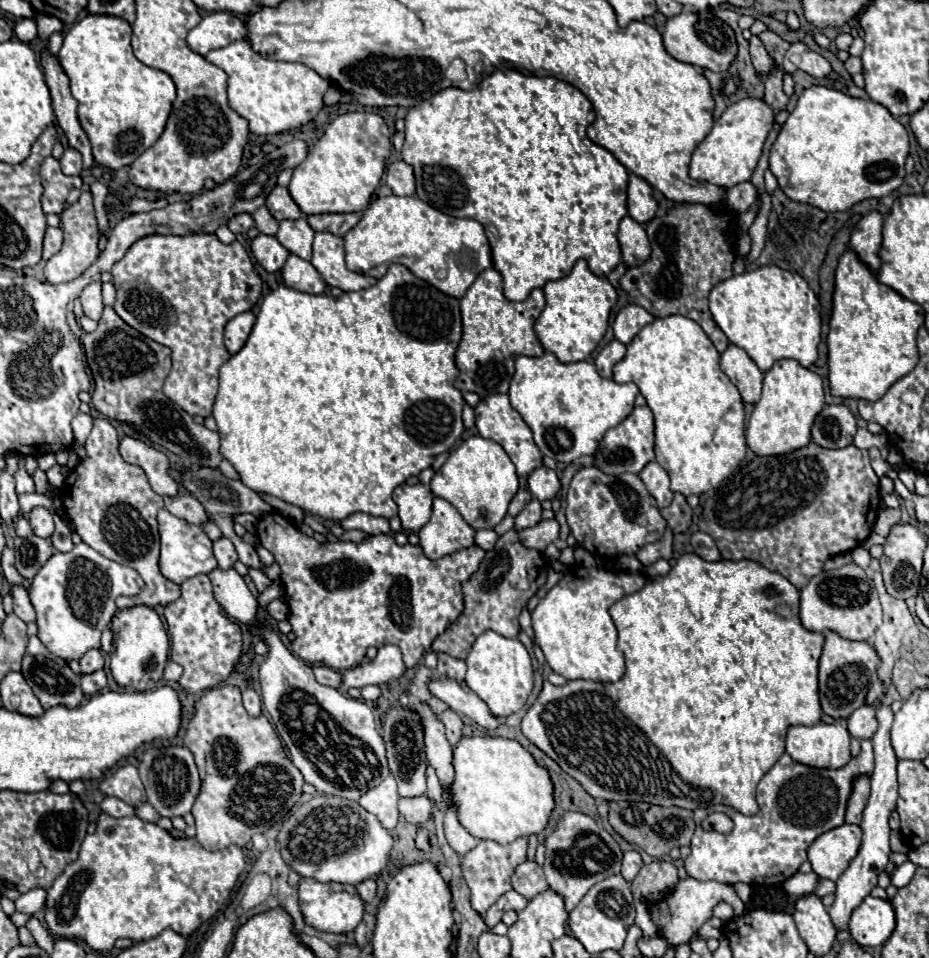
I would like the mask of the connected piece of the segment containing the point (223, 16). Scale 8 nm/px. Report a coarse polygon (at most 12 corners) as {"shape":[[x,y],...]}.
{"shape":[[208,13],[190,33],[200,55],[246,37],[234,13]]}

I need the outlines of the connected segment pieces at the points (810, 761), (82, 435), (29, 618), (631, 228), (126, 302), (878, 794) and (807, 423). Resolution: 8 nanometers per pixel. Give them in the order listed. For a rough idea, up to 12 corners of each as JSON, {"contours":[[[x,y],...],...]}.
{"contours":[[[842,723],[788,729],[786,753],[808,767],[840,769],[850,757]],[[77,413],[72,420],[74,443],[84,446],[93,427],[89,414]],[[12,589],[14,613],[24,621],[36,621],[28,591]],[[628,215],[620,223],[626,267],[648,261],[644,227]],[[144,237],[114,311],[170,347],[164,395],[210,417],[224,325],[262,279],[242,243]],[[876,711],[876,767],[864,809],[862,845],[836,881],[828,909],[838,931],[870,895],[890,853],[898,757],[892,711]],[[794,359],[764,375],[746,445],[806,447],[824,407],[820,375]]]}

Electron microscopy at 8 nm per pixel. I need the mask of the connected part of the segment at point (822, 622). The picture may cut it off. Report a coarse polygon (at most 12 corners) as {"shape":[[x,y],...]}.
{"shape":[[856,563],[800,591],[808,631],[868,641],[882,621],[872,579]]}

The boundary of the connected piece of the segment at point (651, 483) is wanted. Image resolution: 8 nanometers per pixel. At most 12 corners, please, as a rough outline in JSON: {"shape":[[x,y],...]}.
{"shape":[[656,461],[640,471],[640,479],[660,509],[670,505],[668,473]]}

